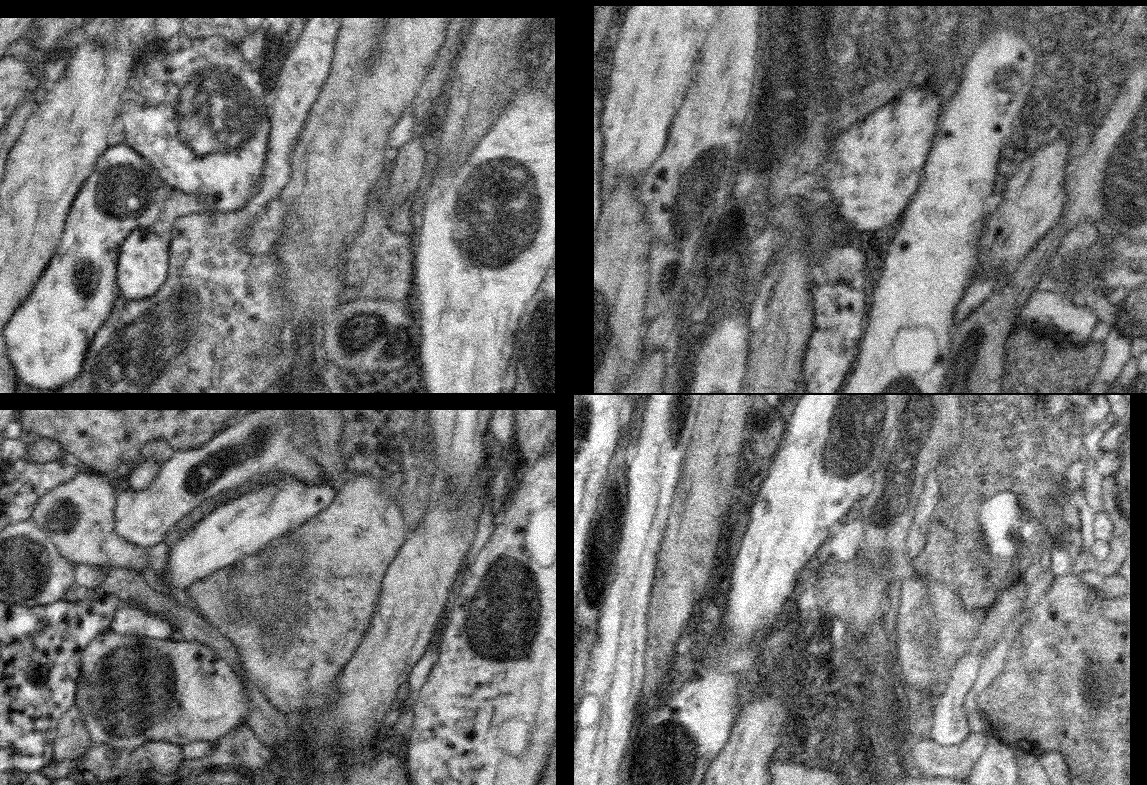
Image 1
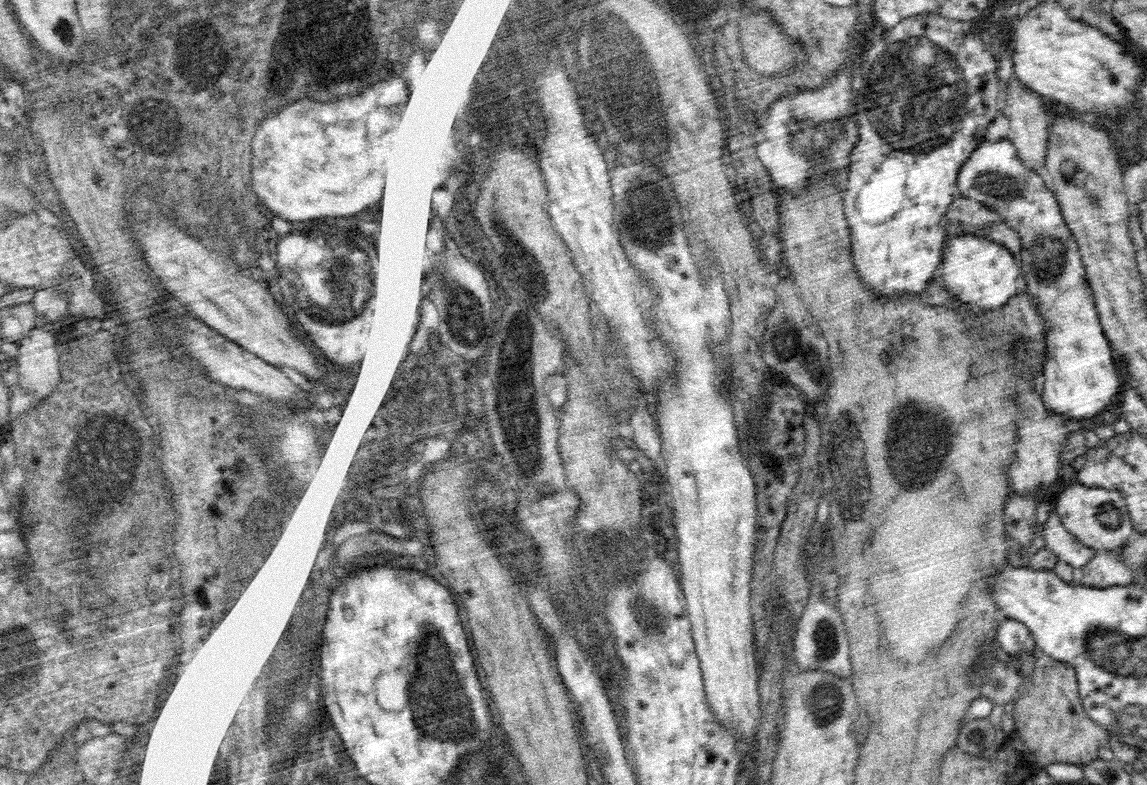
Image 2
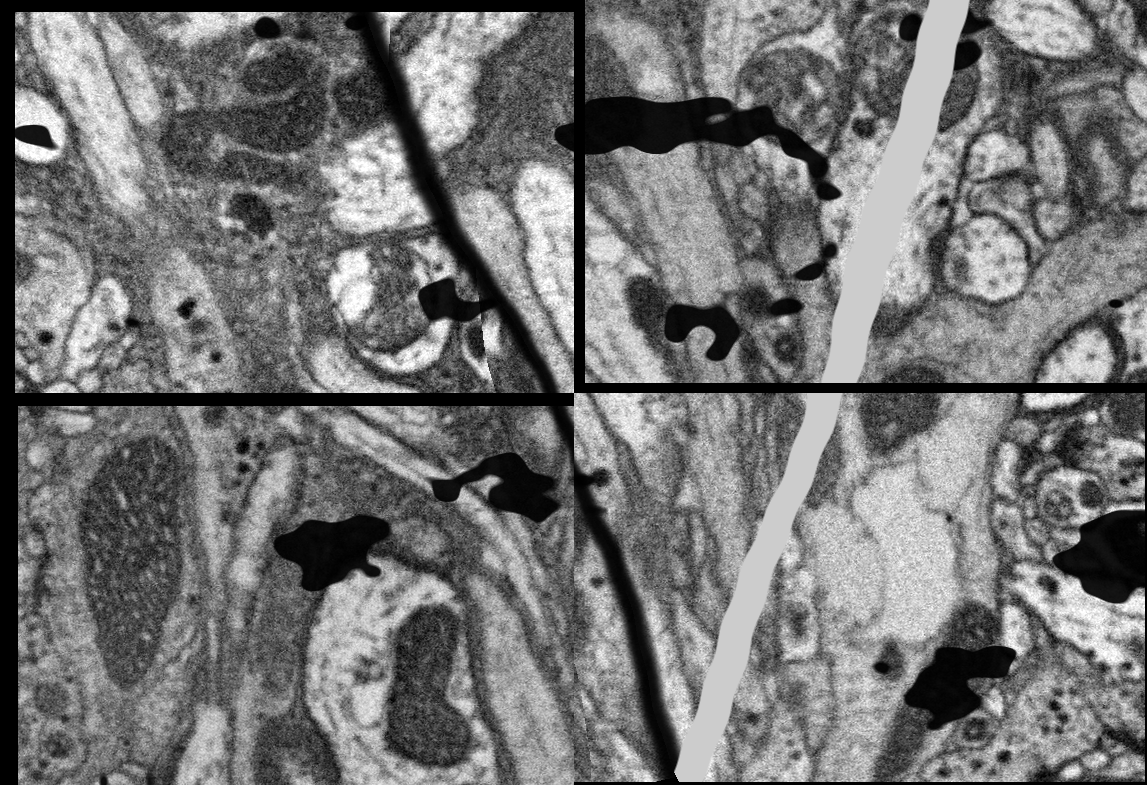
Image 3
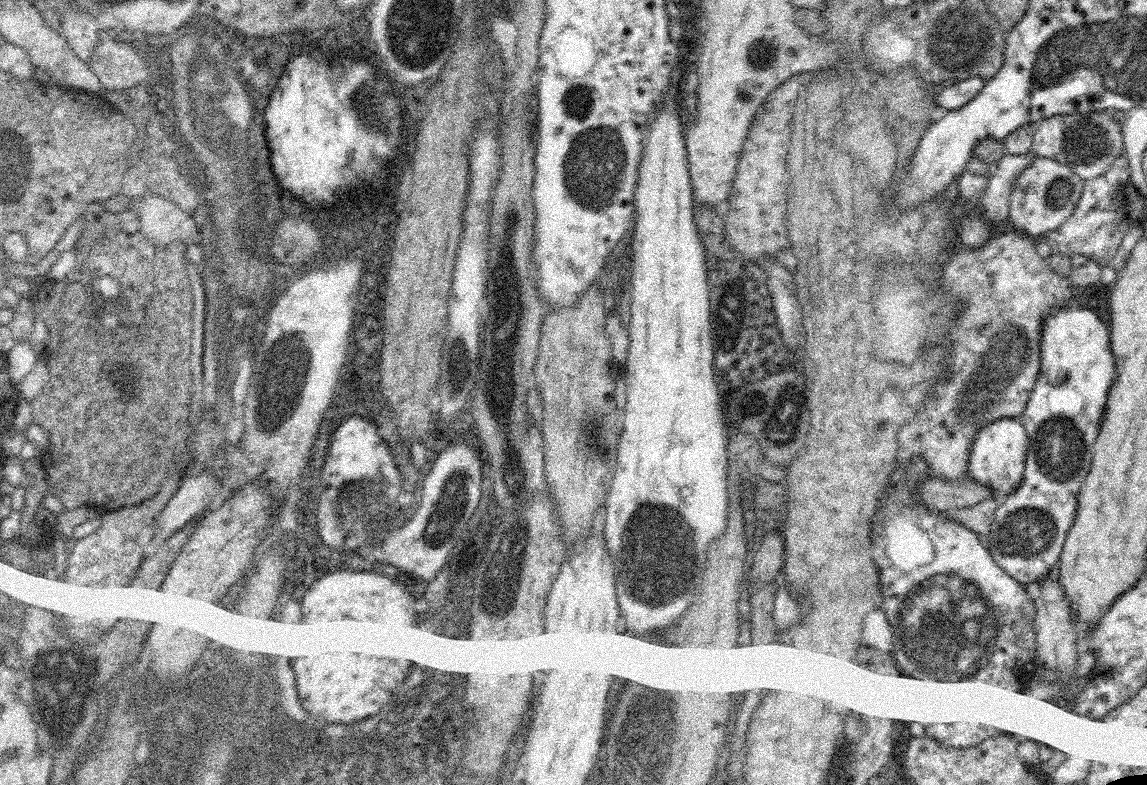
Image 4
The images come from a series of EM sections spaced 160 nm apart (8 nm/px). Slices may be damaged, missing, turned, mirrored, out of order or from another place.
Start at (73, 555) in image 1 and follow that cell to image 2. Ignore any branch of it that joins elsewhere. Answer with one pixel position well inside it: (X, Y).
(1099, 517)

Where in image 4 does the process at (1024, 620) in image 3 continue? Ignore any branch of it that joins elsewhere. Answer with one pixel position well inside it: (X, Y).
(955, 96)

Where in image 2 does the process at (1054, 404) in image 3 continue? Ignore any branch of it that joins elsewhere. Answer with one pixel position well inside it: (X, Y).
(1080, 374)

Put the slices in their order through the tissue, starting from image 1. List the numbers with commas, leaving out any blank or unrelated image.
1, 4, 2, 3

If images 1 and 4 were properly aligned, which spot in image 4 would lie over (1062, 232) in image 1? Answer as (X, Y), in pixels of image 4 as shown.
(126, 632)

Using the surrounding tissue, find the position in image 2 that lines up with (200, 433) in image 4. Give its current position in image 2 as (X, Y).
(178, 384)

